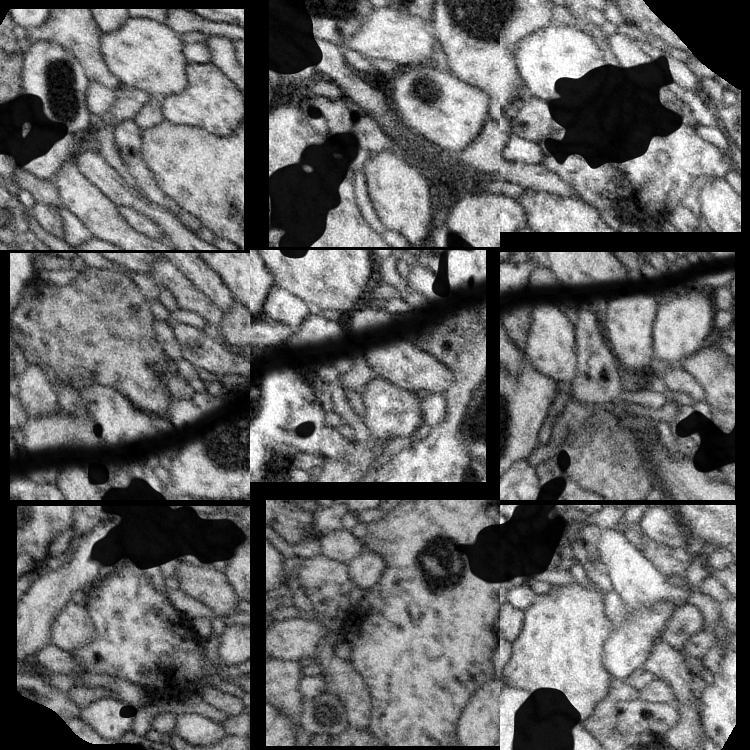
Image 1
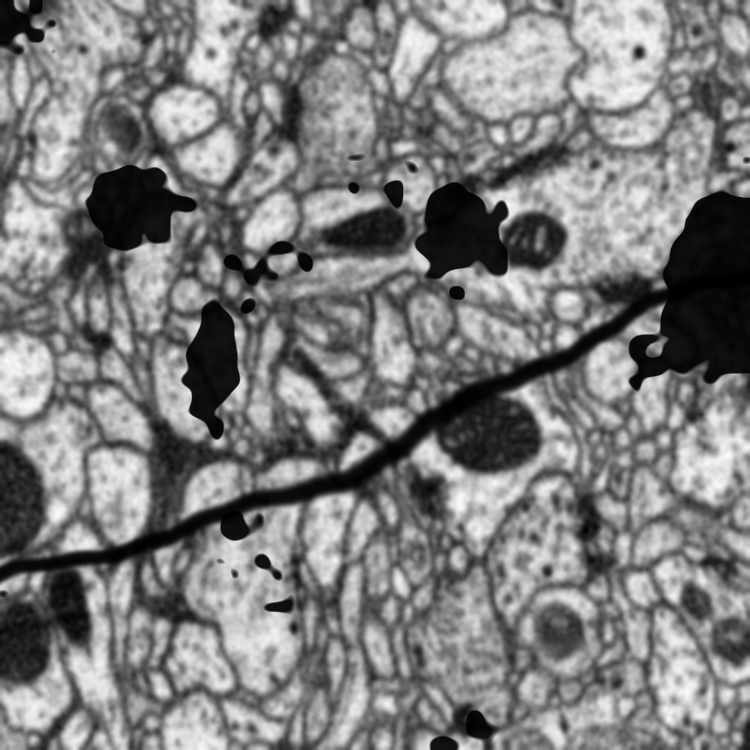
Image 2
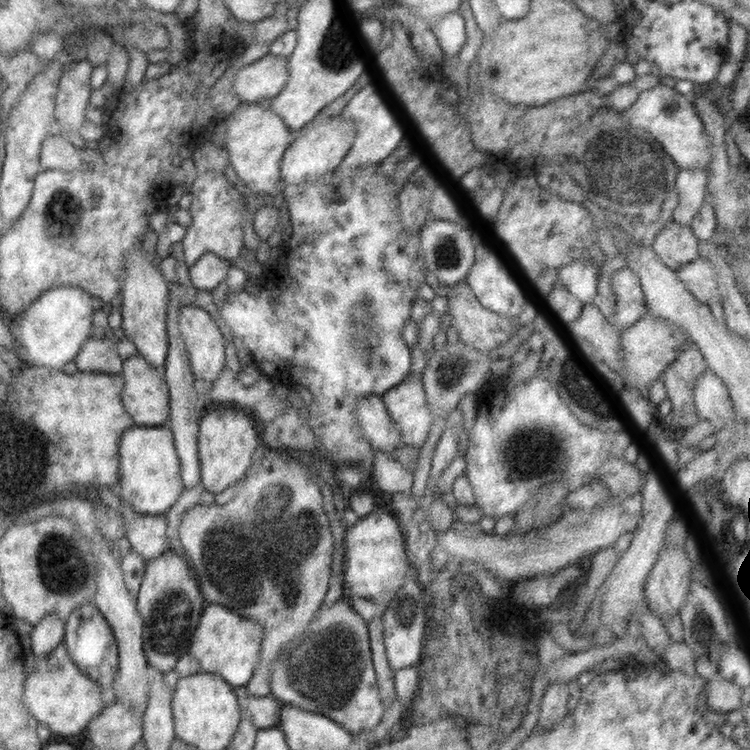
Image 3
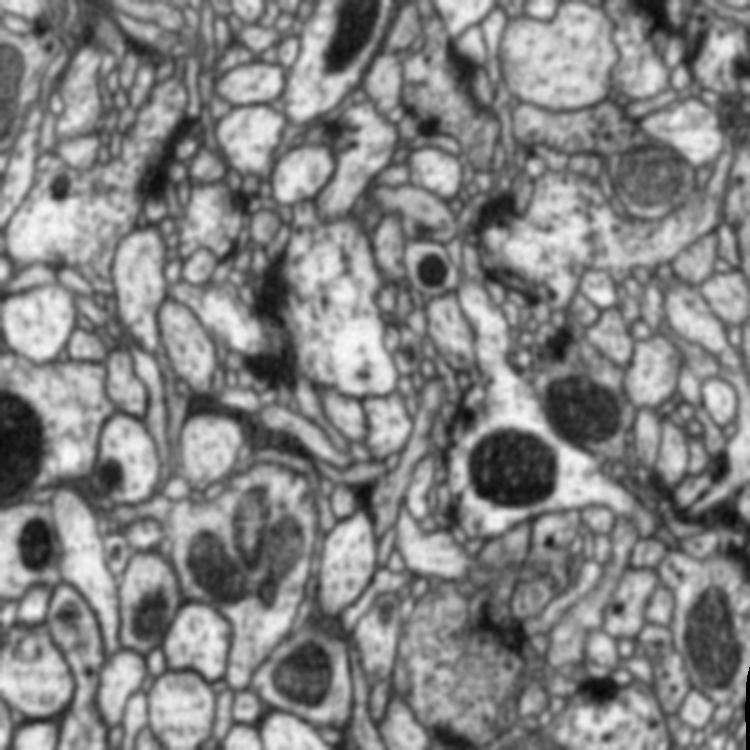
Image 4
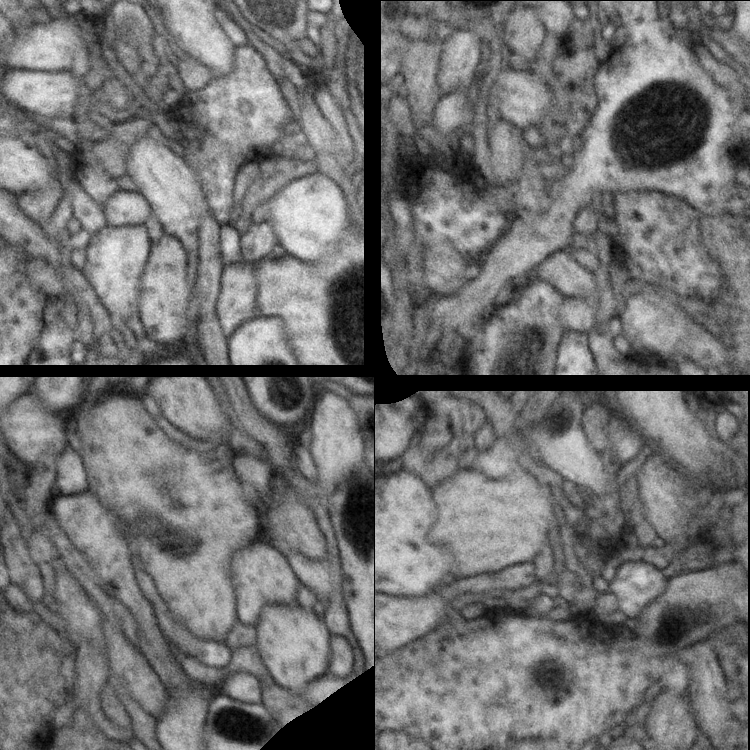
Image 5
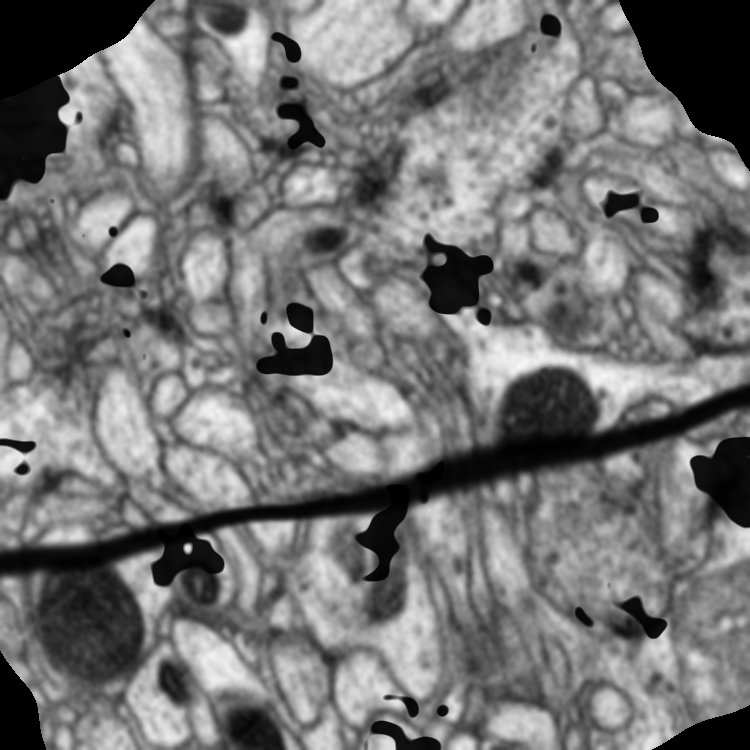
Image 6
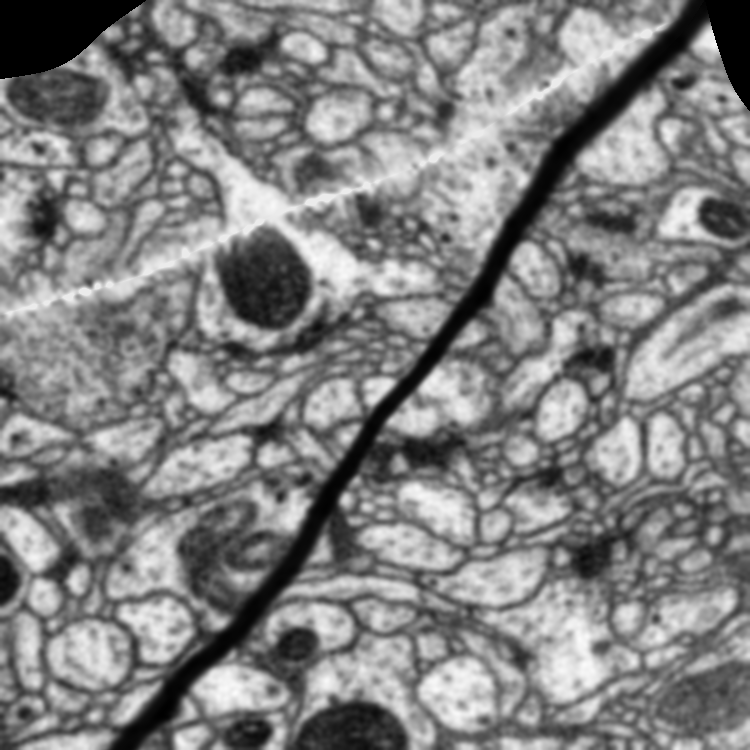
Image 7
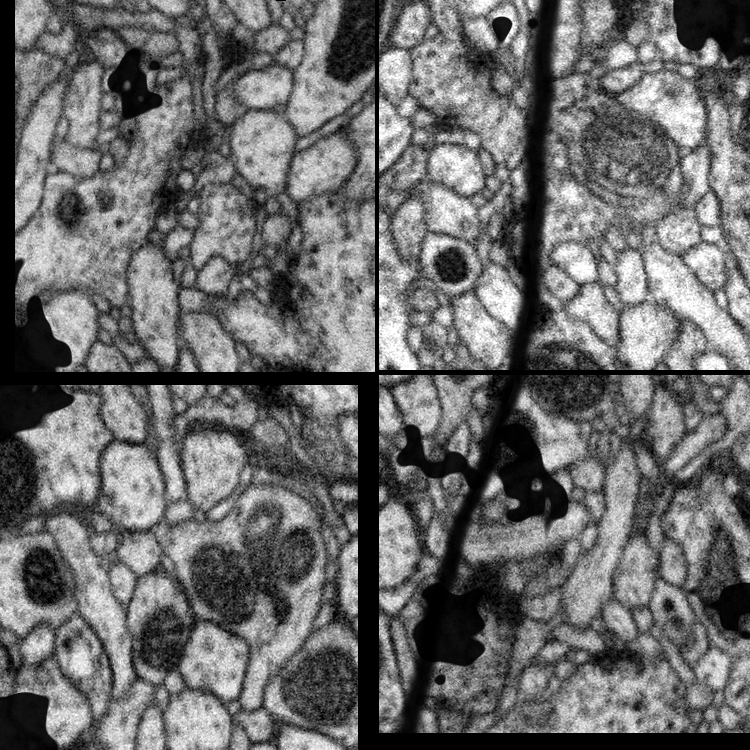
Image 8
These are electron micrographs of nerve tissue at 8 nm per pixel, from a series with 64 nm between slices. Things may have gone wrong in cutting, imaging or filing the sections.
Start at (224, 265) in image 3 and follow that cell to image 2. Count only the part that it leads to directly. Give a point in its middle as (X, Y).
(191, 295)

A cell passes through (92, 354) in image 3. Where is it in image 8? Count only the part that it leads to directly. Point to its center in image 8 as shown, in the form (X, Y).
(107, 361)

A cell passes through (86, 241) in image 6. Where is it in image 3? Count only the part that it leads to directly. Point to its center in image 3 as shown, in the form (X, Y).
(266, 78)

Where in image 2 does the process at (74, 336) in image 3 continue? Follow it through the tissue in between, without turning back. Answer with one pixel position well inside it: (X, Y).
(17, 375)

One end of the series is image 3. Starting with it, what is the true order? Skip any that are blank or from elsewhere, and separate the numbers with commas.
3, 8, 4, 7, 6, 5, 1, 2

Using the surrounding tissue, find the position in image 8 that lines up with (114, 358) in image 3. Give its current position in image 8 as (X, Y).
(125, 361)

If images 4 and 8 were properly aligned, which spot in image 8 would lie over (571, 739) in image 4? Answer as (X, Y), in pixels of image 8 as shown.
(587, 707)

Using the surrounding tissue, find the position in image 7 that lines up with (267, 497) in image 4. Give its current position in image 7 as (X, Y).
(289, 527)

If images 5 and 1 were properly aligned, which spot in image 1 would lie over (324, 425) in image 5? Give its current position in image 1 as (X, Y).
(397, 50)

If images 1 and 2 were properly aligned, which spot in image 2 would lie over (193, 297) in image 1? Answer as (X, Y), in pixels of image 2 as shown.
(379, 579)

